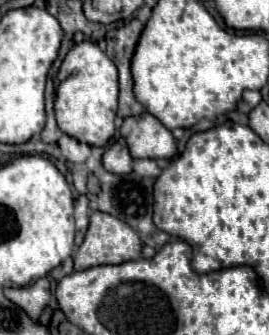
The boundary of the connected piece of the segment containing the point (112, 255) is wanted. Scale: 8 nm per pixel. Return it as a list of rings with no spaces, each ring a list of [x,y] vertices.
[[[93,211],[85,239],[83,239],[81,247],[77,249],[77,253],[73,257],[75,271],[83,271],[83,269],[89,269],[89,267],[97,267],[97,265],[117,265],[117,263],[139,259],[141,247],[143,247],[143,243],[139,239],[139,235],[127,223],[119,221],[117,217],[113,217],[109,213]]]

